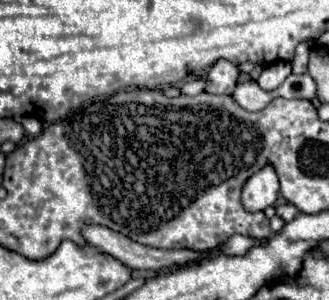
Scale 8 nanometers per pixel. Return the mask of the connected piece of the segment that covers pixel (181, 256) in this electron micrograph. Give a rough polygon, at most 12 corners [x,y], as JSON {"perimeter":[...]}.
{"perimeter":[[87,224],[81,236],[133,270],[189,264],[193,250],[139,244],[107,226]]}

